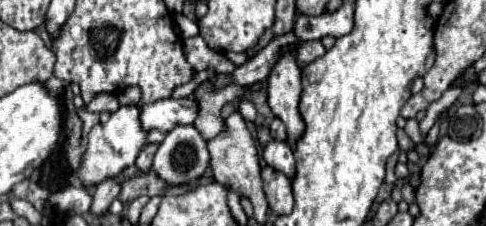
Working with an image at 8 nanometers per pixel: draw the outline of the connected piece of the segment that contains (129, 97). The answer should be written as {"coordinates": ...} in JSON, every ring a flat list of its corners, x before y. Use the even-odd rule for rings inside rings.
{"coordinates":[[129,87,119,95,119,103,121,105,137,105,141,99,141,91,139,87]]}

